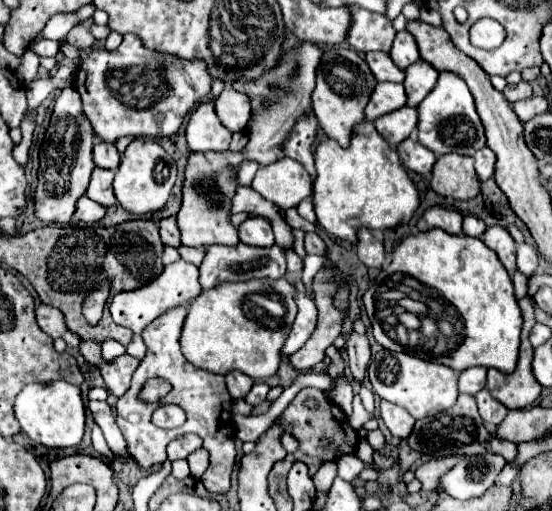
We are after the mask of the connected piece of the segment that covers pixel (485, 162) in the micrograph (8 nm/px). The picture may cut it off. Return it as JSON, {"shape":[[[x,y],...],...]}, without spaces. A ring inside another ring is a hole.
{"shape":[[[487,146],[475,152],[475,172],[481,182],[493,176],[493,164],[495,164],[495,154]]]}

